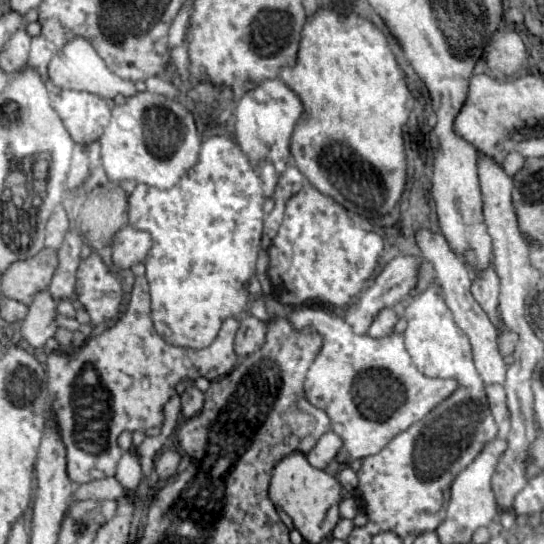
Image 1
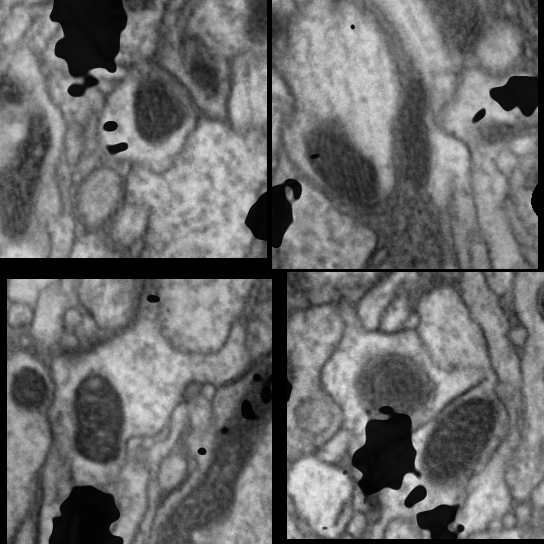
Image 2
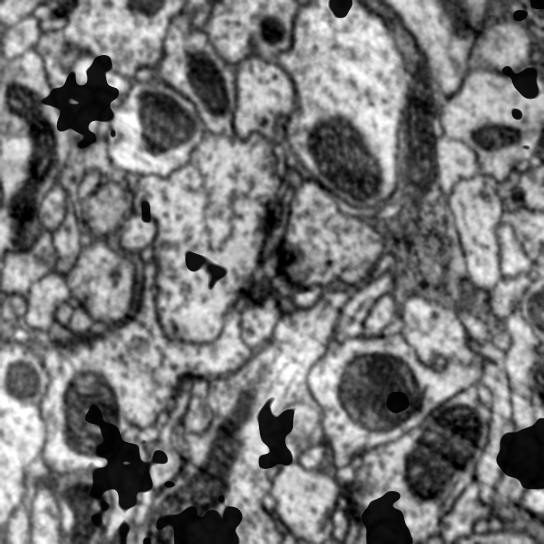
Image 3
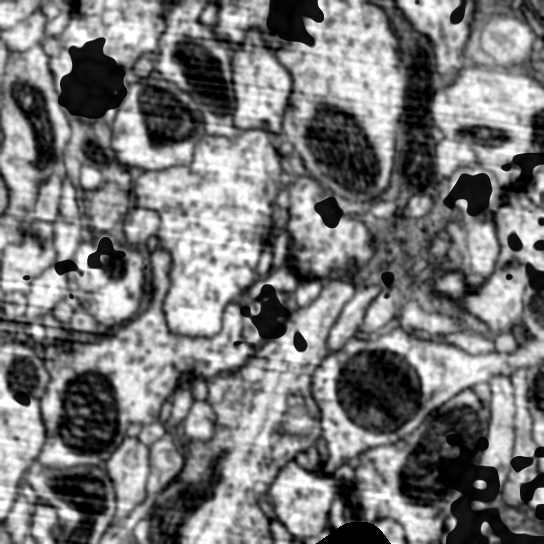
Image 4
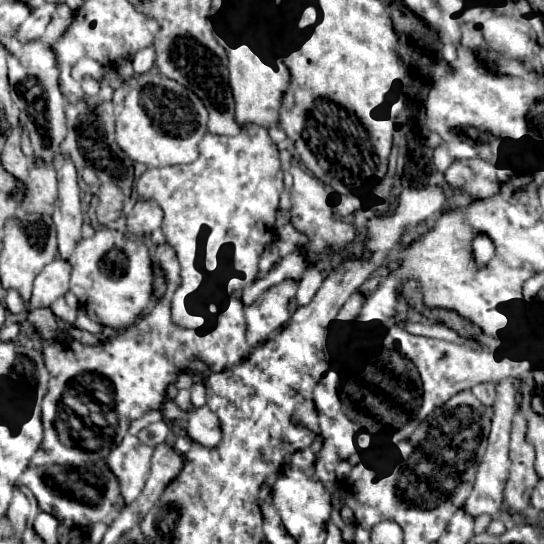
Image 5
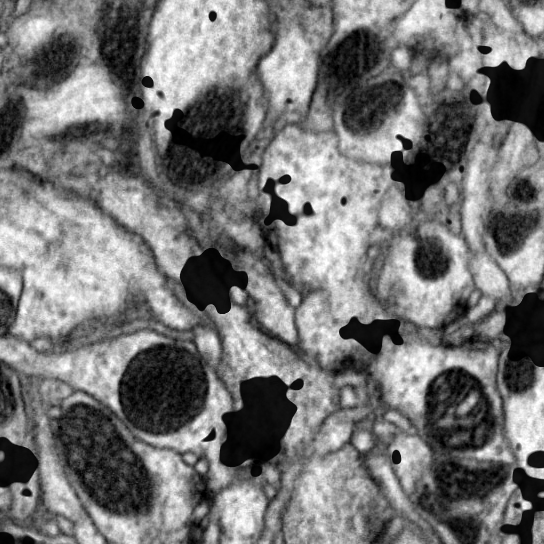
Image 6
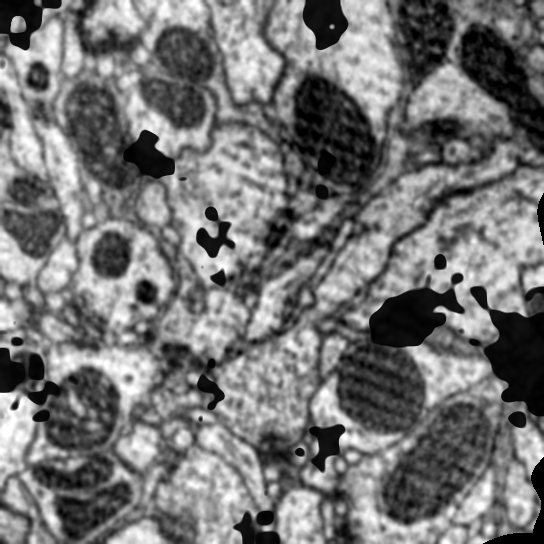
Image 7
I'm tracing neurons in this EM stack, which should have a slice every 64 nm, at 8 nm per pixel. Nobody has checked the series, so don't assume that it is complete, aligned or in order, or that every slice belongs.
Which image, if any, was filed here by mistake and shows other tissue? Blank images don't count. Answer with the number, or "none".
none

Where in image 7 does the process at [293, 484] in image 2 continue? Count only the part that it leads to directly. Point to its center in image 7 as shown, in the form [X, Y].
[299, 517]

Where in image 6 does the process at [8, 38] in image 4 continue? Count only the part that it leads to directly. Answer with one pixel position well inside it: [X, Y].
[492, 4]

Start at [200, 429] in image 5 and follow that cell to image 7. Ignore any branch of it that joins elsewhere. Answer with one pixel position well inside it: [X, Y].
[216, 438]

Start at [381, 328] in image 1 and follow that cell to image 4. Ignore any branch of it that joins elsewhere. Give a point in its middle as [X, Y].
[383, 310]

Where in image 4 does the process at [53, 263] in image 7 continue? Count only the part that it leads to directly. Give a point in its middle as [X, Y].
[48, 290]

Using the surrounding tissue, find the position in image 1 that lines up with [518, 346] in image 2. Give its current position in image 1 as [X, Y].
[503, 351]

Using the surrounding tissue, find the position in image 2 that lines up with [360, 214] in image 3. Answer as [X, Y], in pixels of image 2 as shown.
[353, 210]

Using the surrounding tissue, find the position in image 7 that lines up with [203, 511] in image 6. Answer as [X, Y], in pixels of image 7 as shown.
[340, 511]

